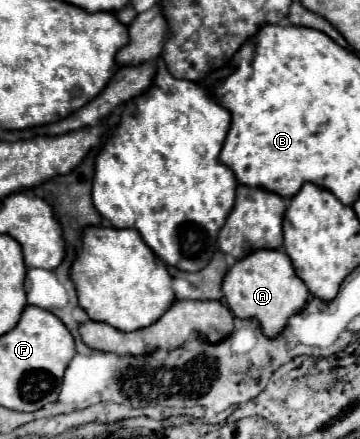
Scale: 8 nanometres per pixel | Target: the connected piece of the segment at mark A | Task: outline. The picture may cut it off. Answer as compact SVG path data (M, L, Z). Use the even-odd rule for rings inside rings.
M261 249L237 261L223 279L223 293L233 315L239 319L255 319L267 339L277 339L285 331L287 319L299 313L309 299L309 291L295 275L291 259L283 251L271 249Z

